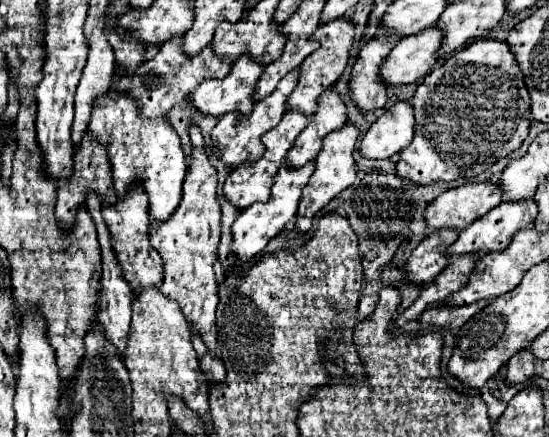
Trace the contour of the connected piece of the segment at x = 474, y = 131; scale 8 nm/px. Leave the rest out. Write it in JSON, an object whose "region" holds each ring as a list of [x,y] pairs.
{"region":[[[479,39],[459,49],[441,67],[433,69],[423,83],[417,87],[413,97],[417,129],[409,147],[405,147],[397,161],[399,177],[411,179],[413,183],[453,181],[457,177],[471,179],[487,171],[495,161],[519,149],[529,133],[531,125],[531,99],[523,79],[523,71],[515,59],[515,53],[505,41]]]}

